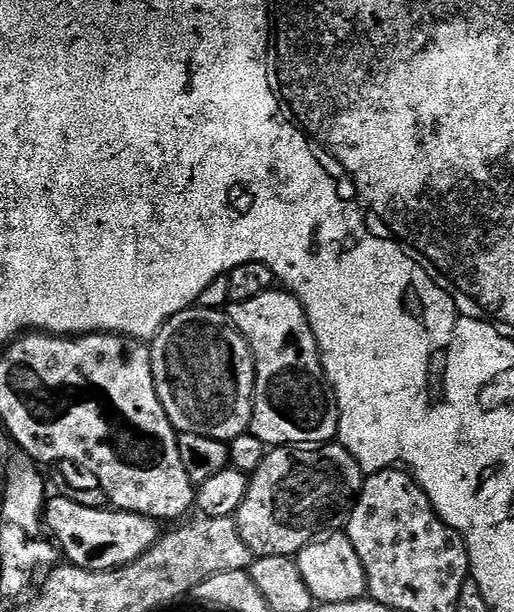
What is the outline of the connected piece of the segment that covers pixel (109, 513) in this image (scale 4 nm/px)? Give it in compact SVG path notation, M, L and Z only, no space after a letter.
M53 495L44 505L43 523L69 564L91 572L105 572L134 562L160 539L162 528L148 516L113 510L111 507L78 506L70 498Z

